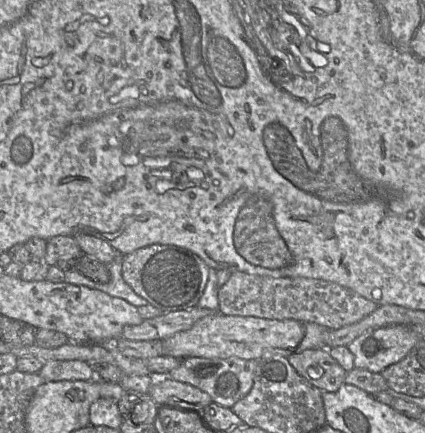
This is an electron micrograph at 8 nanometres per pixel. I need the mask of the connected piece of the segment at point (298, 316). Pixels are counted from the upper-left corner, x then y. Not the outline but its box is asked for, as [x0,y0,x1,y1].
[218,271,379,330]

